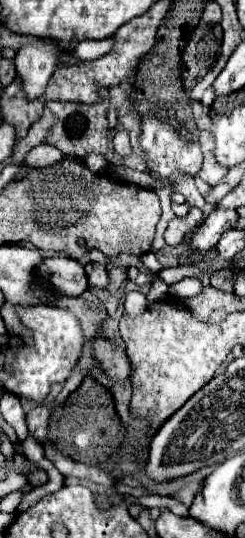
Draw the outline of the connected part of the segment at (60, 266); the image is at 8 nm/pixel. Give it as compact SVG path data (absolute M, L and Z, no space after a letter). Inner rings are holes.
M43 258L37 276L47 280L59 294L81 296L87 290L87 276L83 266L73 258Z

